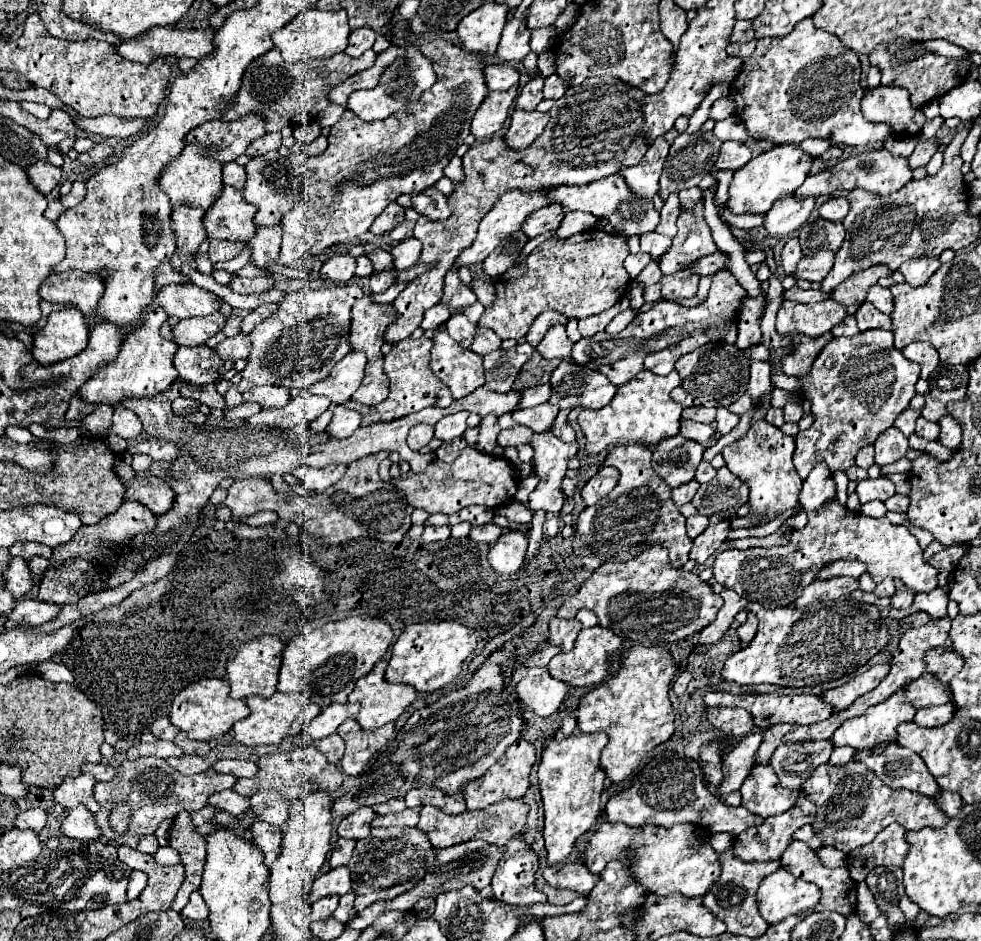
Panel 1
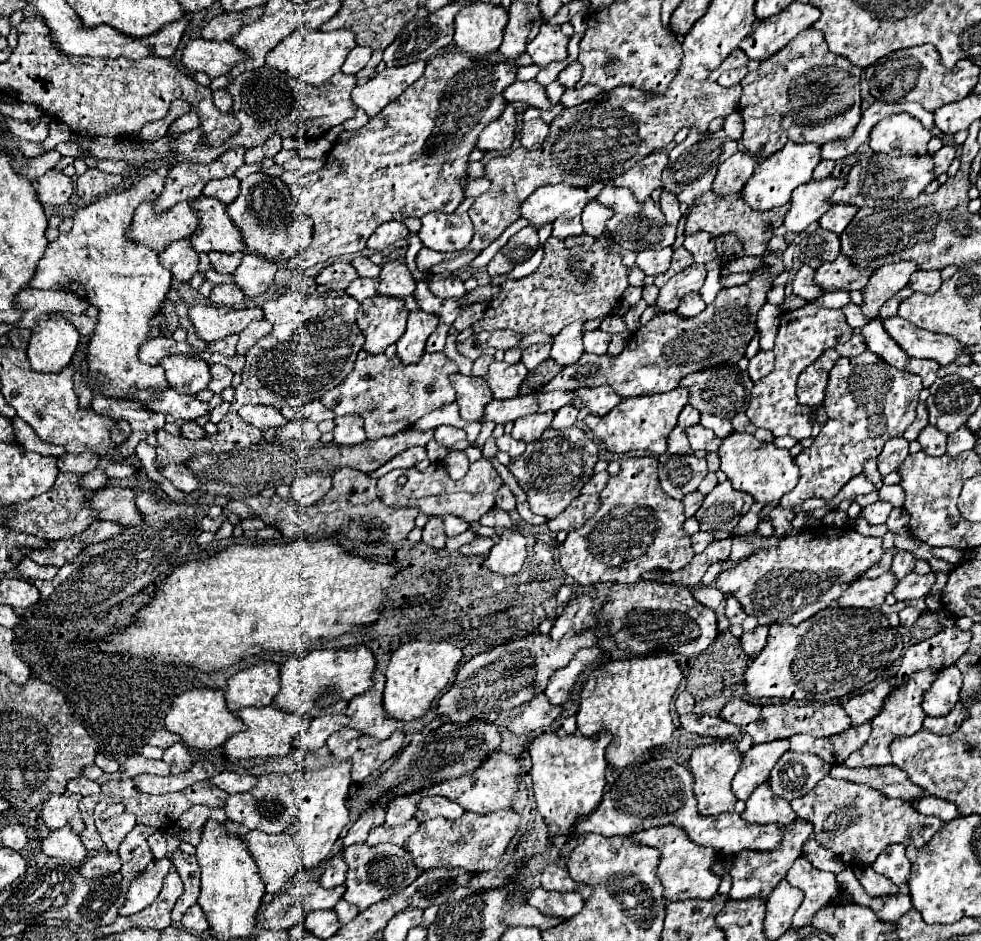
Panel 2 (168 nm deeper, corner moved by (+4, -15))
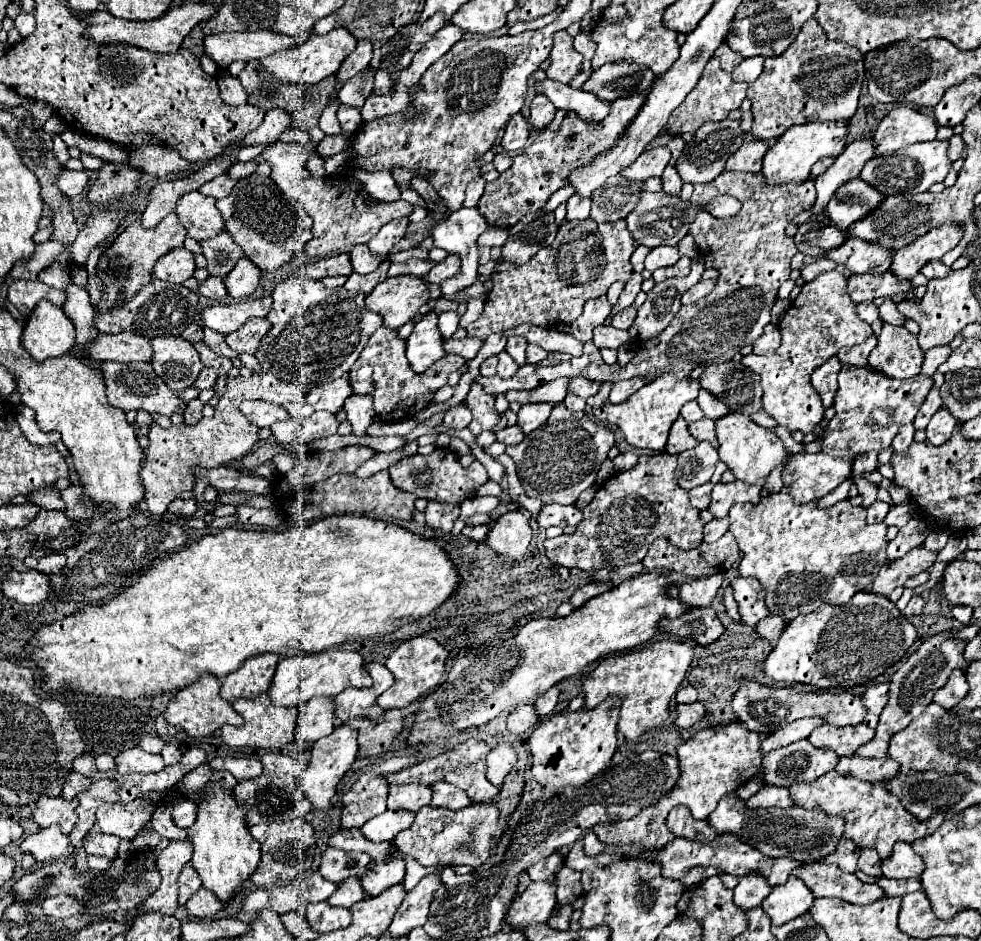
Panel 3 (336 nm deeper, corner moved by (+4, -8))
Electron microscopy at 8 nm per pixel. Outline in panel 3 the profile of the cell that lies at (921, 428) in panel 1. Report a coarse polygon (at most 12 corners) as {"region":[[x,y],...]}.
{"region":[[940,409],[926,427],[932,445],[950,439],[958,421]]}

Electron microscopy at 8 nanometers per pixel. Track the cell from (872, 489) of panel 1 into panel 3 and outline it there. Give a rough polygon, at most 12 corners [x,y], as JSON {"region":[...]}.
{"region":[[874,501],[868,507],[868,521],[880,523],[886,517],[890,505]]}

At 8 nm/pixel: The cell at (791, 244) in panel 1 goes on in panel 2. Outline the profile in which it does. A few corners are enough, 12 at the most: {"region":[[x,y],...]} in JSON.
{"region":[[802,266],[792,286],[794,294],[808,302],[824,294],[814,284],[814,270]]}

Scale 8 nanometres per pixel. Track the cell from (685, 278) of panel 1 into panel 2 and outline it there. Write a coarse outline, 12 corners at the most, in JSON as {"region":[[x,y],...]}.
{"region":[[700,292],[682,298],[676,312],[680,316],[698,316],[704,304]]}

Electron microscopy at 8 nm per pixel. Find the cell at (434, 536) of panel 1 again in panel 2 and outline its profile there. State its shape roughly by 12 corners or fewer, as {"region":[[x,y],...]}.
{"region":[[432,516],[424,530],[422,542],[432,548],[446,546],[444,522]]}

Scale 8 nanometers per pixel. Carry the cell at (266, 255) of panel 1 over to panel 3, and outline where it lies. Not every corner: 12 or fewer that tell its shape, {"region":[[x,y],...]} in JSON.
{"region":[[242,255],[224,281],[232,299],[256,291],[262,271]]}

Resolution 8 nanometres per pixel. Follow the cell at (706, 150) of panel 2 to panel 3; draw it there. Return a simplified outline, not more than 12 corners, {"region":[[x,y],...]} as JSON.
{"region":[[740,121],[698,127],[674,167],[684,183],[708,183],[742,145]]}

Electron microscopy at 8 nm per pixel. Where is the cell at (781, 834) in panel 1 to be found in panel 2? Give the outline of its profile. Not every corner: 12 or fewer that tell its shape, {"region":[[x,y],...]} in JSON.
{"region":[[804,820],[786,828],[772,852],[738,852],[732,900],[766,900],[786,878],[812,832]]}

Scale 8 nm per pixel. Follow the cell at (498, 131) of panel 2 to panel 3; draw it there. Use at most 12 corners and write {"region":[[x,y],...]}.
{"region":[[522,113],[510,117],[500,147],[504,151],[522,149],[528,141]]}

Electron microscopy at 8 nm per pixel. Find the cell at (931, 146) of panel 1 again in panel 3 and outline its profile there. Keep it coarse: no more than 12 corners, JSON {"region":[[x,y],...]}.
{"region":[[960,135],[948,141],[948,159],[962,157],[964,141]]}

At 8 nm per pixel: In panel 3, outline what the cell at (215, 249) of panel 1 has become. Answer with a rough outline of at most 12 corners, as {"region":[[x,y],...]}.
{"region":[[228,231],[200,245],[210,275],[226,277],[242,257]]}

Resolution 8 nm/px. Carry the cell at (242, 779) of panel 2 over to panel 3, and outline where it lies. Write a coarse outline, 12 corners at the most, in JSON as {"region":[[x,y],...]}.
{"region":[[216,757],[214,771],[230,771],[238,781],[262,773],[254,757]]}

